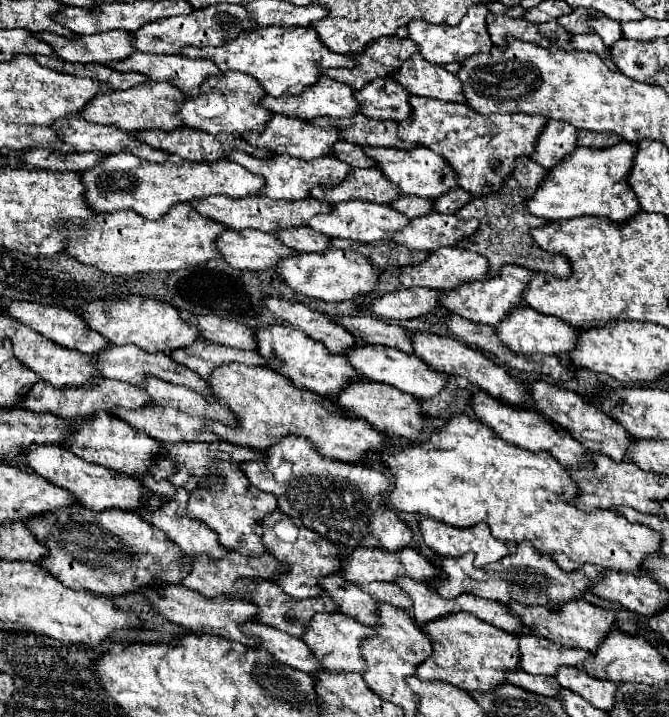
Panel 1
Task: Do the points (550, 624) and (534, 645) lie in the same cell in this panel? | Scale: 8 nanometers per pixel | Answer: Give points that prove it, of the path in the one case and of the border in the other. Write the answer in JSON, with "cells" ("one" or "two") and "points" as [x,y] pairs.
{"cells":"two","points":[[525,630],[531,630],[535,635],[550,639],[556,644],[564,645],[568,648],[584,649],[590,652]]}

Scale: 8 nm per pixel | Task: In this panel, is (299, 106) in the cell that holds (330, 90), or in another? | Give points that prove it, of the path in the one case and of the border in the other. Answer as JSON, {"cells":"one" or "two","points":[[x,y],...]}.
{"cells":"one","points":[[314,104]]}

